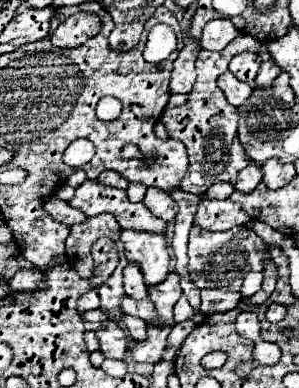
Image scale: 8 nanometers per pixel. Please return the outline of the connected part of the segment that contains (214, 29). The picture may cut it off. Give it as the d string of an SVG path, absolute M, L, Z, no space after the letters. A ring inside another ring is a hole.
M212 19L202 31L200 45L208 51L222 51L238 33L230 19Z

